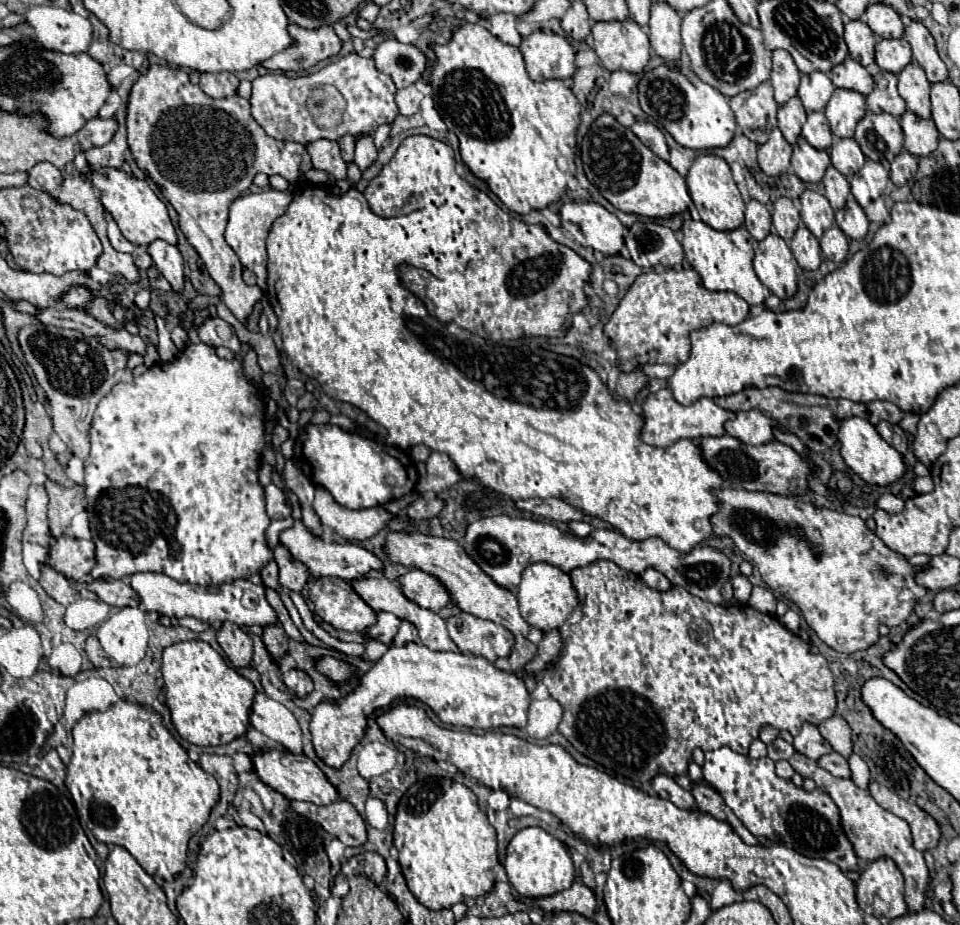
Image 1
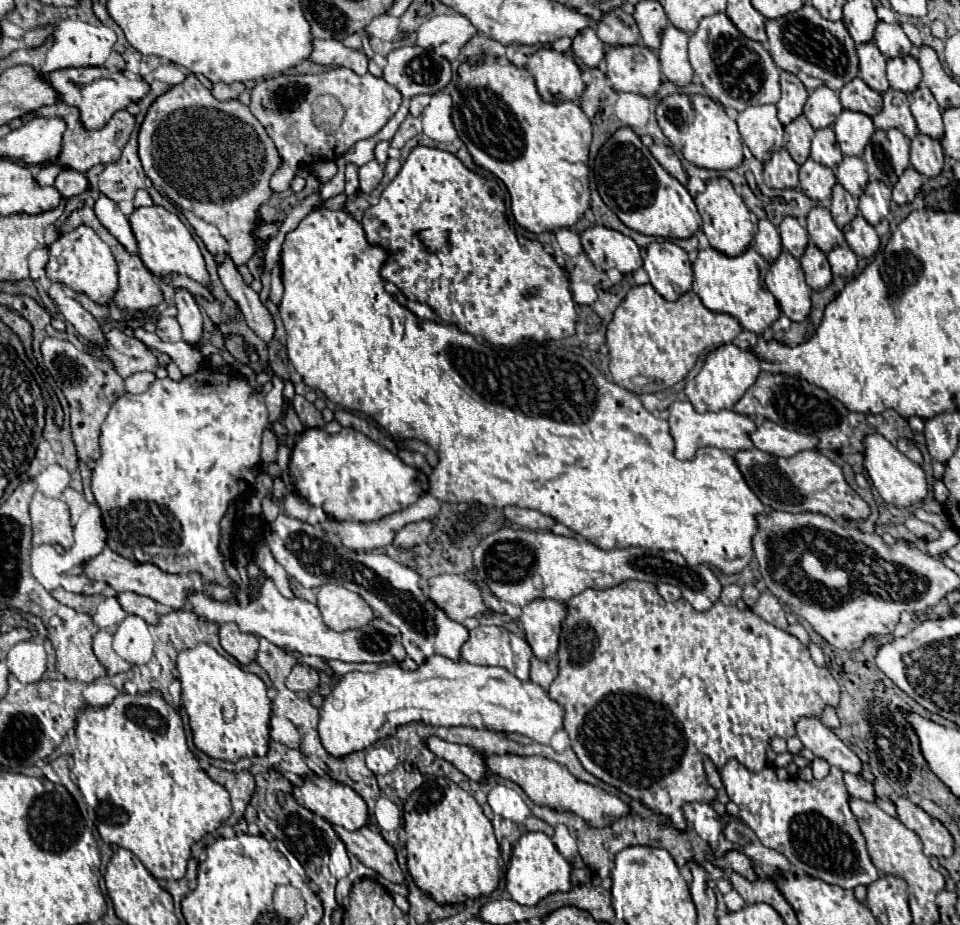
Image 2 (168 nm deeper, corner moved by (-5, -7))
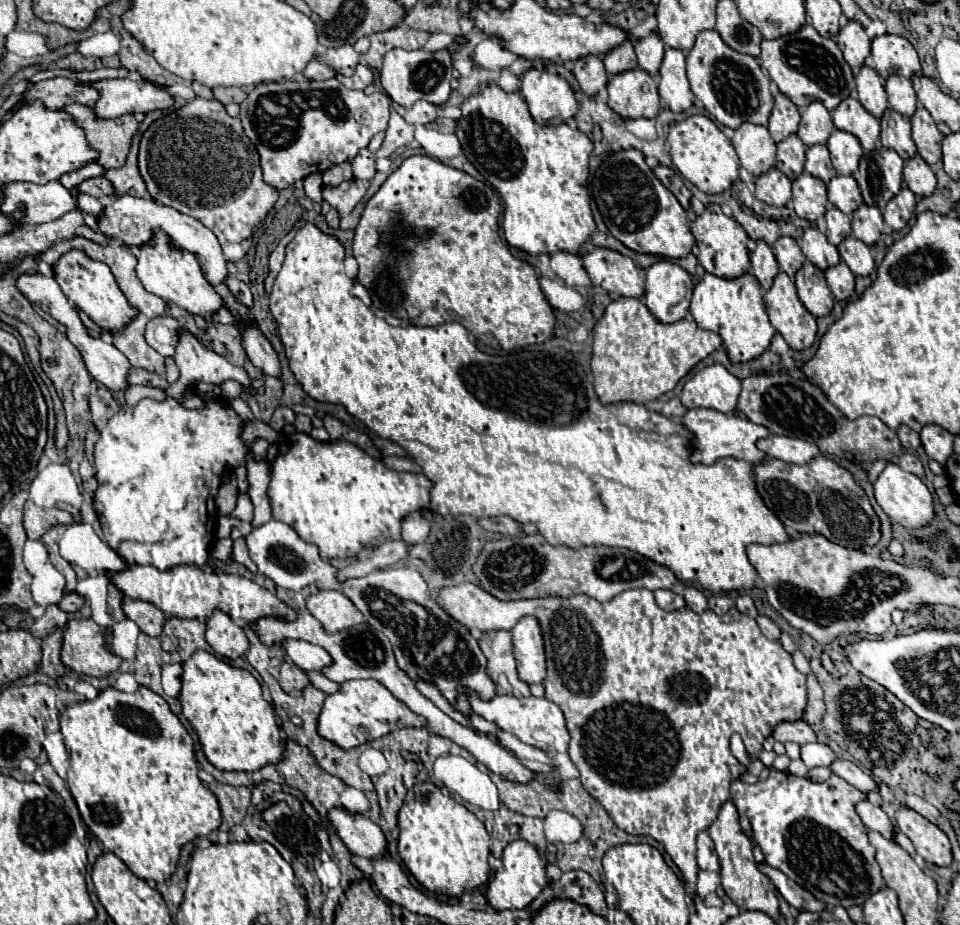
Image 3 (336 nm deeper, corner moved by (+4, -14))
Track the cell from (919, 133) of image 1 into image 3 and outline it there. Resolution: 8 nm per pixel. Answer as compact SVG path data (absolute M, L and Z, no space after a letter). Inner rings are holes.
M915 154L913 158L909 158L905 162L903 168L903 180L907 184L907 188L919 196L929 196L933 194L935 186L937 186L937 178L931 170L931 166L919 156Z

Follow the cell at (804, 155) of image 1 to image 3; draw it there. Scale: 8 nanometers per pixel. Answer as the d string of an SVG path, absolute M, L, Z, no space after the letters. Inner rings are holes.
M803 172L793 180L793 210L799 218L815 222L827 210L827 186L823 180Z

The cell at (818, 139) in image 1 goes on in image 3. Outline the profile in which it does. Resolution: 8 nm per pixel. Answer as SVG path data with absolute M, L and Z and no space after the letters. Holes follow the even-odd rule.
M815 144L815 146L809 146L807 148L807 160L805 160L805 170L815 176L815 178L821 178L823 182L829 182L837 172L831 164L831 158L829 158L829 150L825 144Z

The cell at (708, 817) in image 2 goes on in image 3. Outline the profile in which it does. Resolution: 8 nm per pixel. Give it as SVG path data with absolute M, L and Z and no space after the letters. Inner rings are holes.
M703 830L697 836L697 864L701 870L719 872L719 858L715 856L715 844L711 844L709 834Z

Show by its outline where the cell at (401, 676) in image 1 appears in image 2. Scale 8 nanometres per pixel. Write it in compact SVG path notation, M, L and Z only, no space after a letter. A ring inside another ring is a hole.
M432 655L416 671L406 671L398 665L384 665L374 673L350 671L342 675L340 681L334 685L332 695L326 697L320 707L318 733L324 749L330 755L344 757L374 745L378 739L392 735L400 725L414 723L414 721L426 725L440 725L440 727L470 725L476 729L520 733L536 743L548 743L550 737L558 729L562 729L564 707L552 701L548 697L548 691L544 691L540 685L532 681L520 681L516 675L508 673L502 667L482 667L482 665L472 665L468 661L450 661L442 655Z

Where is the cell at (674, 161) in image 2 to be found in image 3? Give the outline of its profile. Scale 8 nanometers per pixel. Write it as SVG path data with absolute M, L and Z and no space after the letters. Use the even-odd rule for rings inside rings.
M659 164L657 168L653 168L653 172L655 172L655 176L663 182L663 186L669 188L669 190L677 196L677 200L681 202L681 206L683 206L683 208L689 208L691 192L689 192L687 186L683 184L683 178L681 178L673 168L663 166L663 164Z

